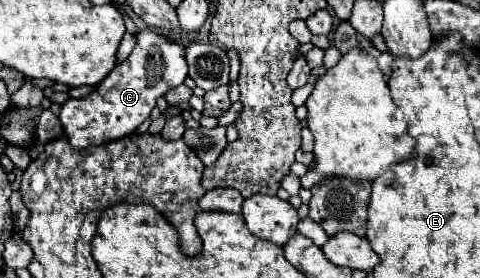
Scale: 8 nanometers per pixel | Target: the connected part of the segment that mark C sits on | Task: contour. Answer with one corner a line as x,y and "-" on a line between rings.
142,29
138,35
136,47
130,53
130,57
112,69
112,73
94,87
94,91
80,99
68,99
60,109
60,121
64,127
64,133
74,149
84,149
92,145
104,145
108,141
116,141
120,137
126,137
128,133
134,133
148,117
150,111
156,107
156,101
168,93
168,89
174,89
176,85
182,85
188,73
188,65
184,59
184,47
180,43
168,41
166,37
154,33
152,29

